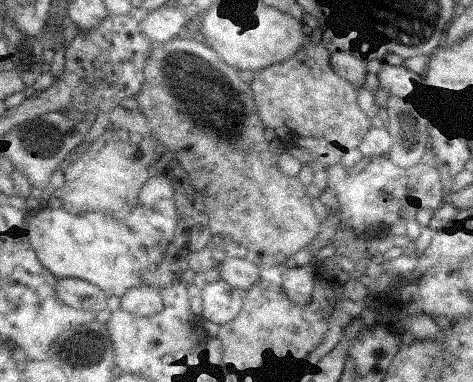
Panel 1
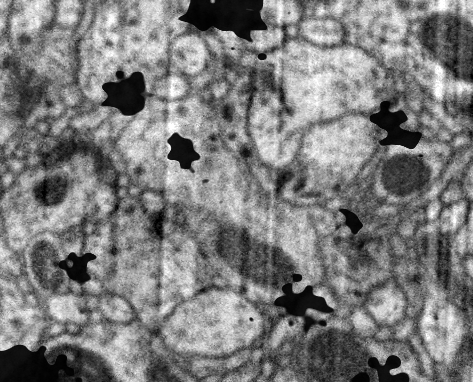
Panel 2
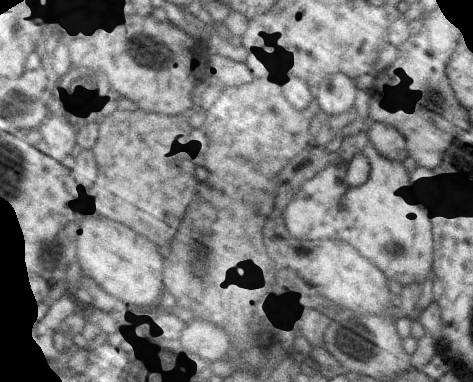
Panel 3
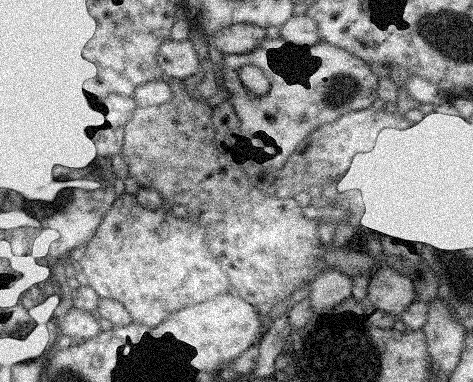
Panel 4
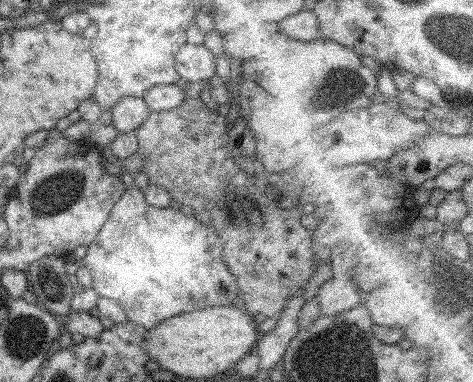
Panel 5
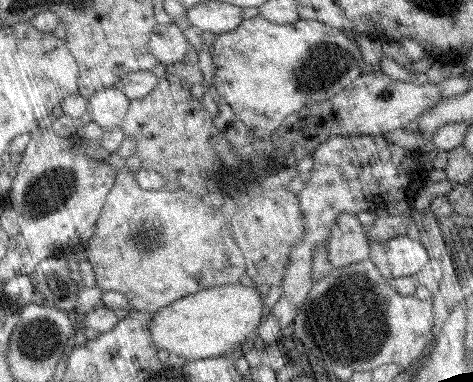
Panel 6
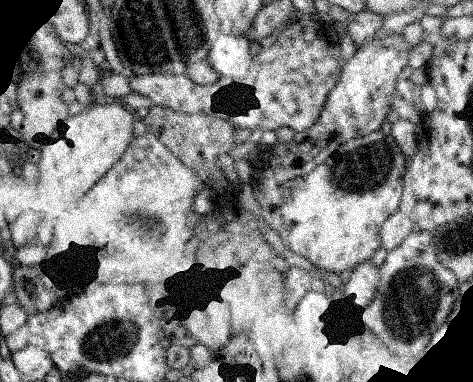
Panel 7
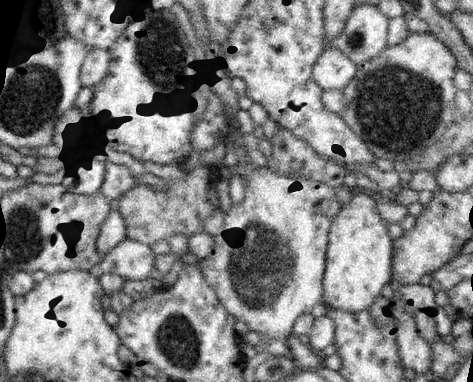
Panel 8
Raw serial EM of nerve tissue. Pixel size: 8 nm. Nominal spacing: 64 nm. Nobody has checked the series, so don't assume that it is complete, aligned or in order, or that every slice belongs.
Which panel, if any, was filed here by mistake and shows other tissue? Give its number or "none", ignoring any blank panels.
none

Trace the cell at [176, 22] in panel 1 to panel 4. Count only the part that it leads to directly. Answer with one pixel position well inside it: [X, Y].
[330, 287]

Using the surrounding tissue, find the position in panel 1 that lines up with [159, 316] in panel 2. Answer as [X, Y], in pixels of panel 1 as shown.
[309, 53]

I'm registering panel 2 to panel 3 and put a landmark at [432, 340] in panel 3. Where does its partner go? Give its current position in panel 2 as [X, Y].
[447, 111]

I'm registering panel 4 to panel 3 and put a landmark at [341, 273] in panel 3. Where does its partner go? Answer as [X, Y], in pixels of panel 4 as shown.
[336, 145]

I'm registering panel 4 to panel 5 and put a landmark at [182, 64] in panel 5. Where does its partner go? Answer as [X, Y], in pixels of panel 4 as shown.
[165, 61]

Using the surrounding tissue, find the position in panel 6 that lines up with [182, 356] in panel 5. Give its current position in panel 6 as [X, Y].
[196, 336]

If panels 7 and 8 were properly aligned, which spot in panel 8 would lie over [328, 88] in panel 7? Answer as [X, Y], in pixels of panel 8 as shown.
[244, 22]

